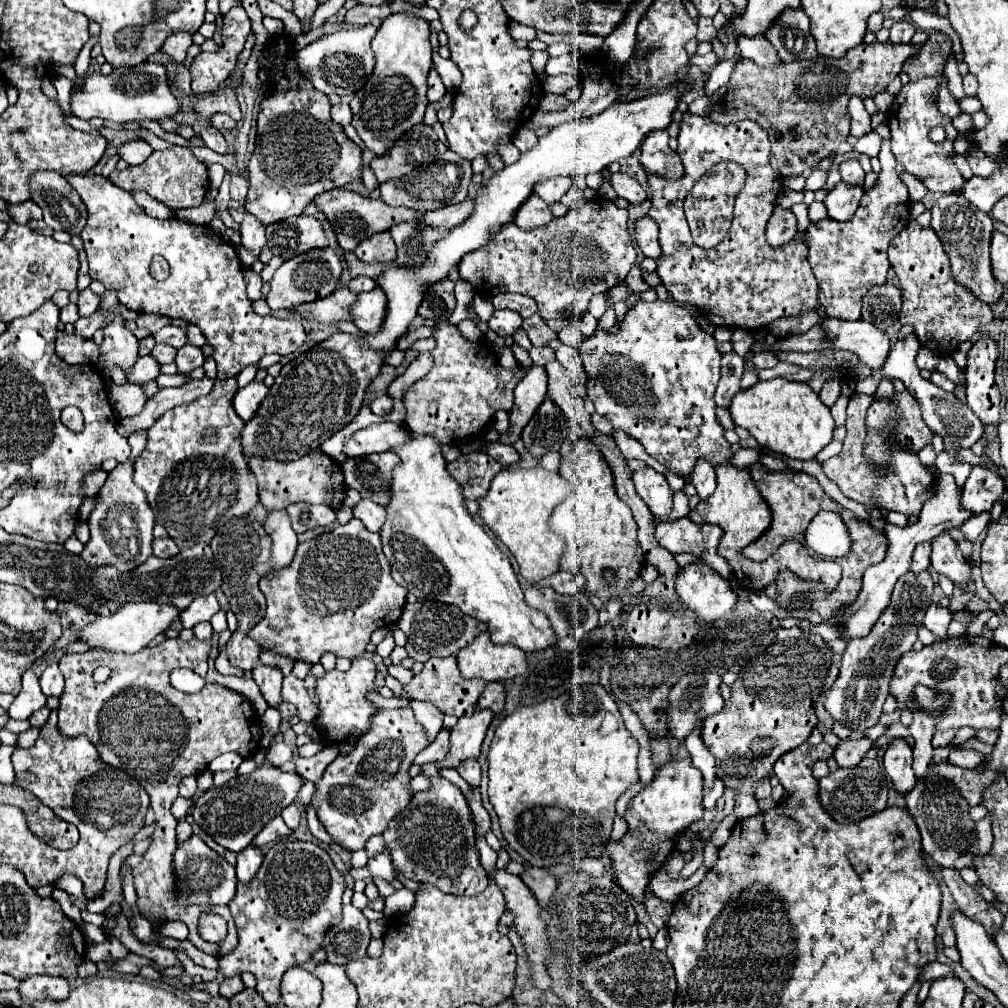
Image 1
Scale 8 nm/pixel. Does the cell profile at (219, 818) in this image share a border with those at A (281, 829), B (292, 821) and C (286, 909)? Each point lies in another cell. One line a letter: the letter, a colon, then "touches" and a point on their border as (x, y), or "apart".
A: touches (264, 826)
B: touches (286, 806)
C: apart

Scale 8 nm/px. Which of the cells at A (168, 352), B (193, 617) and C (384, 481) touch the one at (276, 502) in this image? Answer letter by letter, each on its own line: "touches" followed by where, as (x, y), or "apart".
A: apart
B: apart
C: touches (343, 477)

